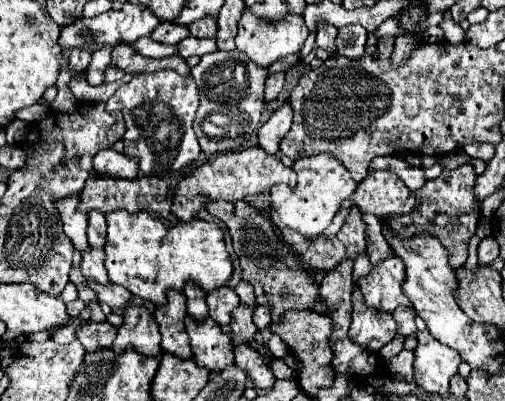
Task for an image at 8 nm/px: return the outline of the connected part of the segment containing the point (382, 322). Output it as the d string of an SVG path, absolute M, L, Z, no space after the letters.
M359 288L353 290L353 322L349 328L349 338L371 350L379 352L397 334L397 322L393 314L383 314L383 310L371 310L363 302Z

